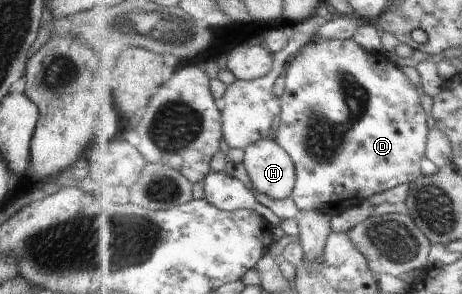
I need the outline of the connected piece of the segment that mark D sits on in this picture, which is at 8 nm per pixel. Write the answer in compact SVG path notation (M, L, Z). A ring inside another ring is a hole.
M317 37L317 39L310 39L294 58L290 58L284 75L286 77L286 91L281 97L281 113L275 141L289 153L296 166L297 185L292 199L299 212L319 211L335 216L345 213L345 209L353 209L355 205L365 205L365 201L371 201L373 197L377 197L377 193L385 193L385 191L401 184L410 185L420 179L422 176L421 159L428 156L426 149L428 148L427 139L429 139L430 130L429 125L427 125L427 113L421 107L419 91L413 87L400 67L389 61L387 53L374 54L369 52L363 49L353 38L323 39L323 37Z

